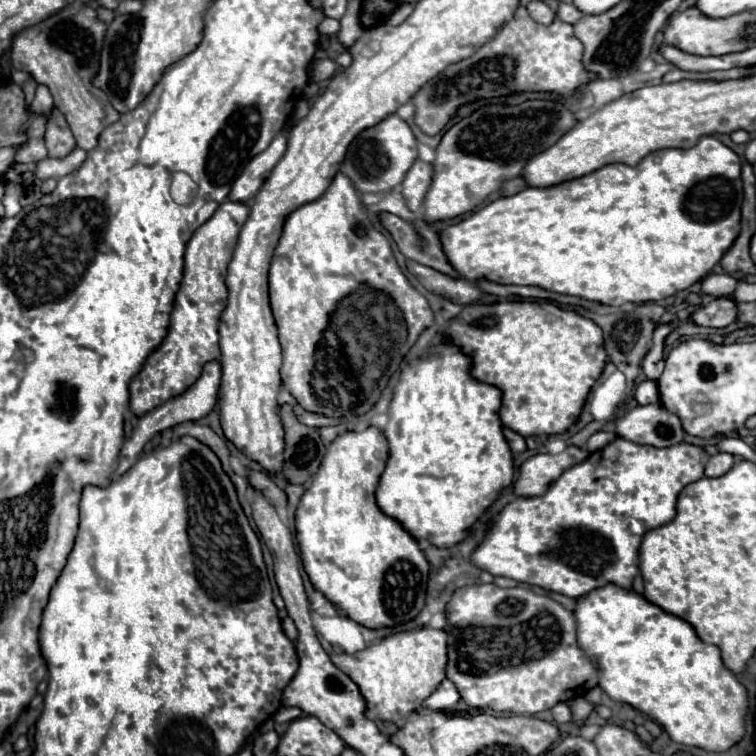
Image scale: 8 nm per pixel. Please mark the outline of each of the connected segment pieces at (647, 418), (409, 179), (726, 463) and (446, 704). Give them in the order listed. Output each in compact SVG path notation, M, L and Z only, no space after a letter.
M662 404L636 406L616 422L616 434L636 444L666 448L682 442L684 428L676 414L664 410Z
M416 160L402 182L402 196L406 198L406 204L412 212L420 210L420 204L424 200L424 194L428 192L430 182L432 182L432 164Z
M718 452L714 456L710 456L708 464L706 464L706 476L710 478L716 478L716 476L722 476L726 474L734 464L734 456L732 454L724 454L724 452Z
M442 680L440 686L422 702L424 708L428 710L450 710L456 706L456 702L460 700L460 694L456 690L456 686L450 680Z

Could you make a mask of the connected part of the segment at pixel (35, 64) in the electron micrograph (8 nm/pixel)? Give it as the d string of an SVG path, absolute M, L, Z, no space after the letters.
M80 2L80 4L66 6L58 14L46 18L44 22L36 24L36 26L30 26L28 30L22 30L20 34L16 34L14 44L12 44L12 64L18 70L24 70L24 72L32 74L38 84L48 86L48 90L50 90L50 94L54 98L54 106L66 116L66 122L68 122L70 130L72 130L72 134L76 138L76 144L82 150L96 148L98 136L102 134L102 130L106 126L118 122L118 118L120 118L120 114L110 106L106 94L92 86L92 78L98 72L98 58L100 58L104 32L106 32L106 24L96 18L96 10Z

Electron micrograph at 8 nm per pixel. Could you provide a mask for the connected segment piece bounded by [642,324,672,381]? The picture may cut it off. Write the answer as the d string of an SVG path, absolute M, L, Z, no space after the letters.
M658 324L654 330L652 346L642 362L642 369L647 379L657 381L664 370L664 338L670 332L672 332L672 326L668 324Z

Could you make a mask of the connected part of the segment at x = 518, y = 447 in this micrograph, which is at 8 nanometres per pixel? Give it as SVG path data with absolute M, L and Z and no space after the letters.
M504 428L504 436L506 436L506 440L508 440L508 444L514 452L524 452L526 450L526 440L518 432L514 432L510 428Z

